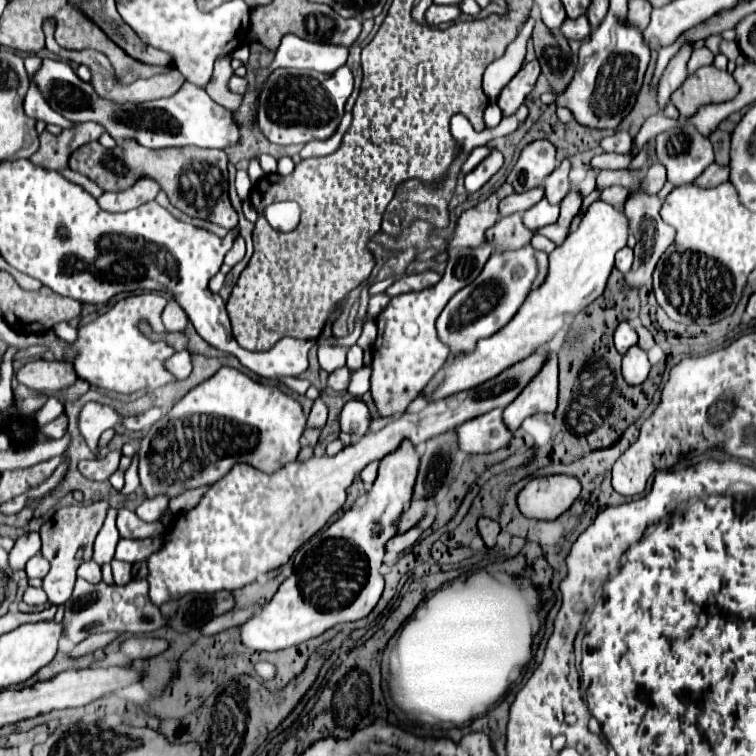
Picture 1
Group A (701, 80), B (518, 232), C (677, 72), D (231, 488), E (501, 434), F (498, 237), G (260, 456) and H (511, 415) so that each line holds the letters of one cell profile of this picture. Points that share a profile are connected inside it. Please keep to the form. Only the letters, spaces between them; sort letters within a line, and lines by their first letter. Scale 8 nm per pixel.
A
B F
C
D
E
G
H

